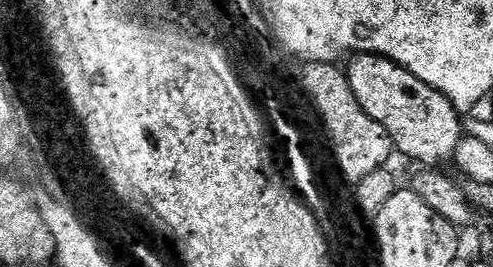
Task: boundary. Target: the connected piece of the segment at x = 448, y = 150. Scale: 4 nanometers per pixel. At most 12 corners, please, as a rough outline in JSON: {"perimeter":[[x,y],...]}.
{"perimeter":[[383,56],[345,68],[398,155],[439,166],[465,131],[449,98]]}

